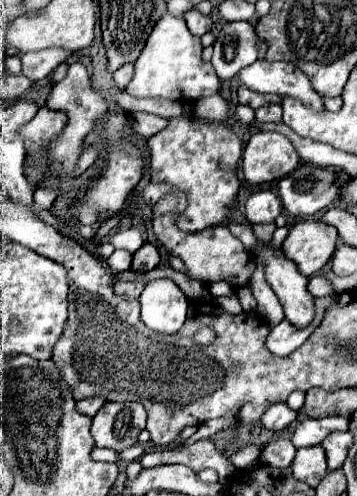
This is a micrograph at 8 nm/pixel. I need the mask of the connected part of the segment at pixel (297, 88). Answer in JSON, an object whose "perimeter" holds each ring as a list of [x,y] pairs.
{"perimeter":[[[266,59],[256,61],[240,71],[240,81],[258,93],[294,97],[312,111],[324,111],[322,97],[312,89],[310,79],[292,63],[270,63]]]}

